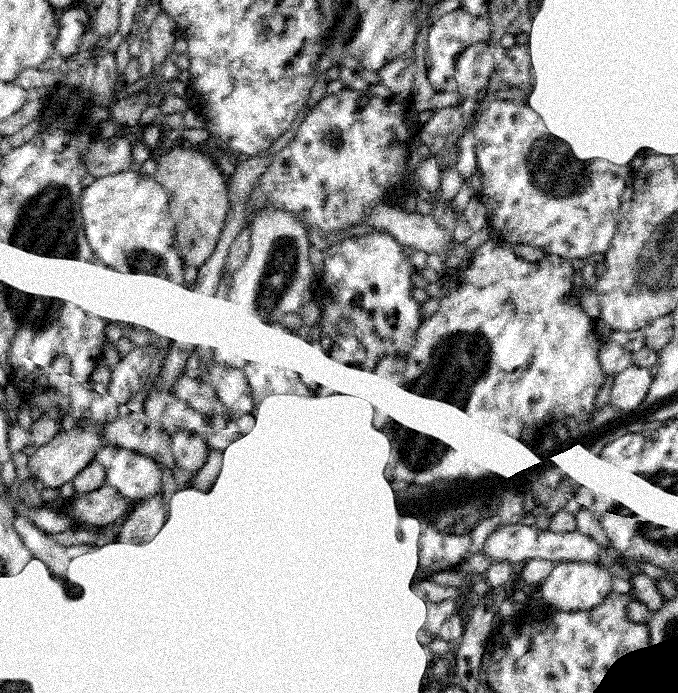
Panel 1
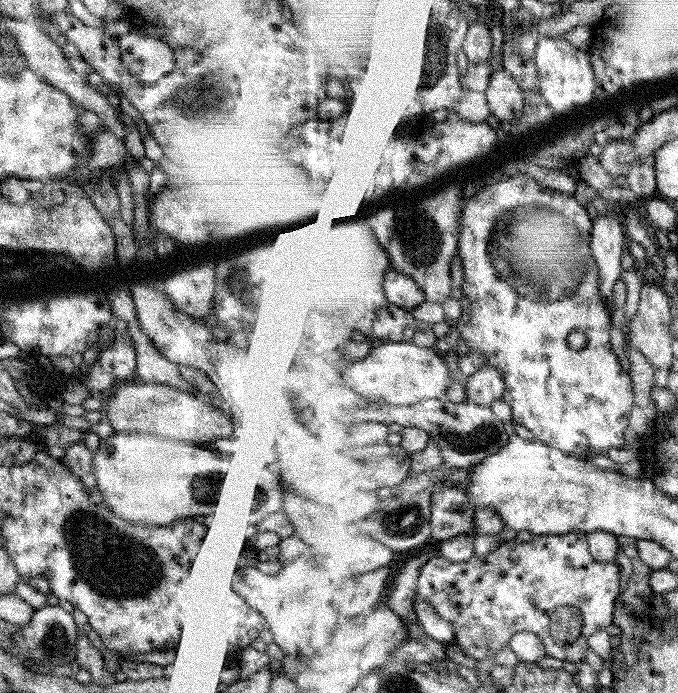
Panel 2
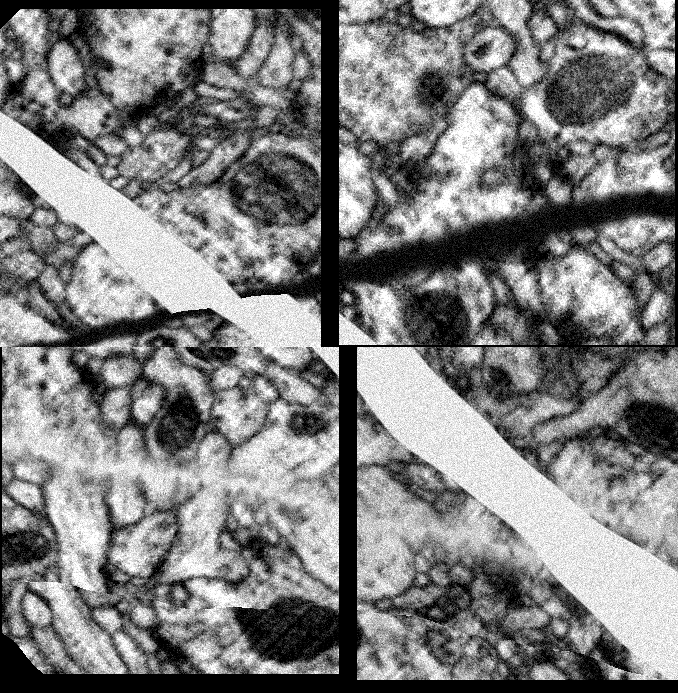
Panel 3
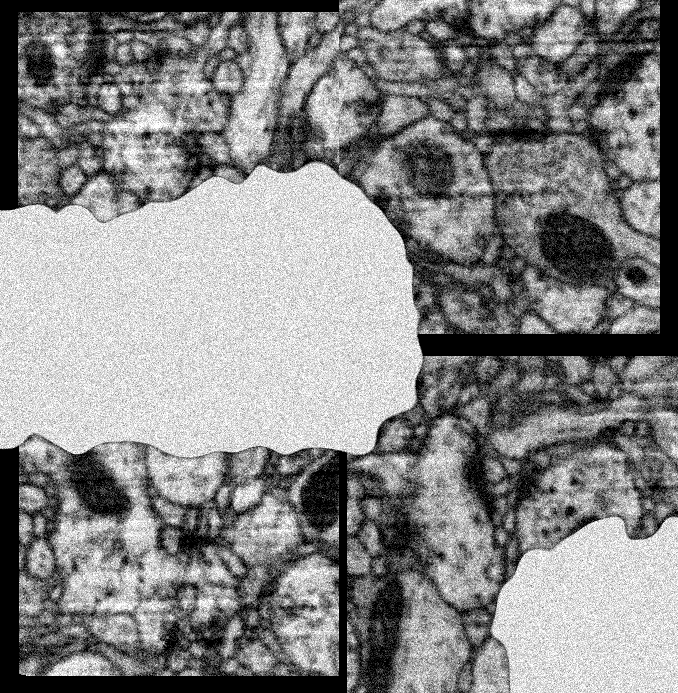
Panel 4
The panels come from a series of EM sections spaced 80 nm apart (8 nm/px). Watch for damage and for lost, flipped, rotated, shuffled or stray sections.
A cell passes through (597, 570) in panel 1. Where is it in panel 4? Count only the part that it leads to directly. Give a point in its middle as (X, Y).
(557, 37)

